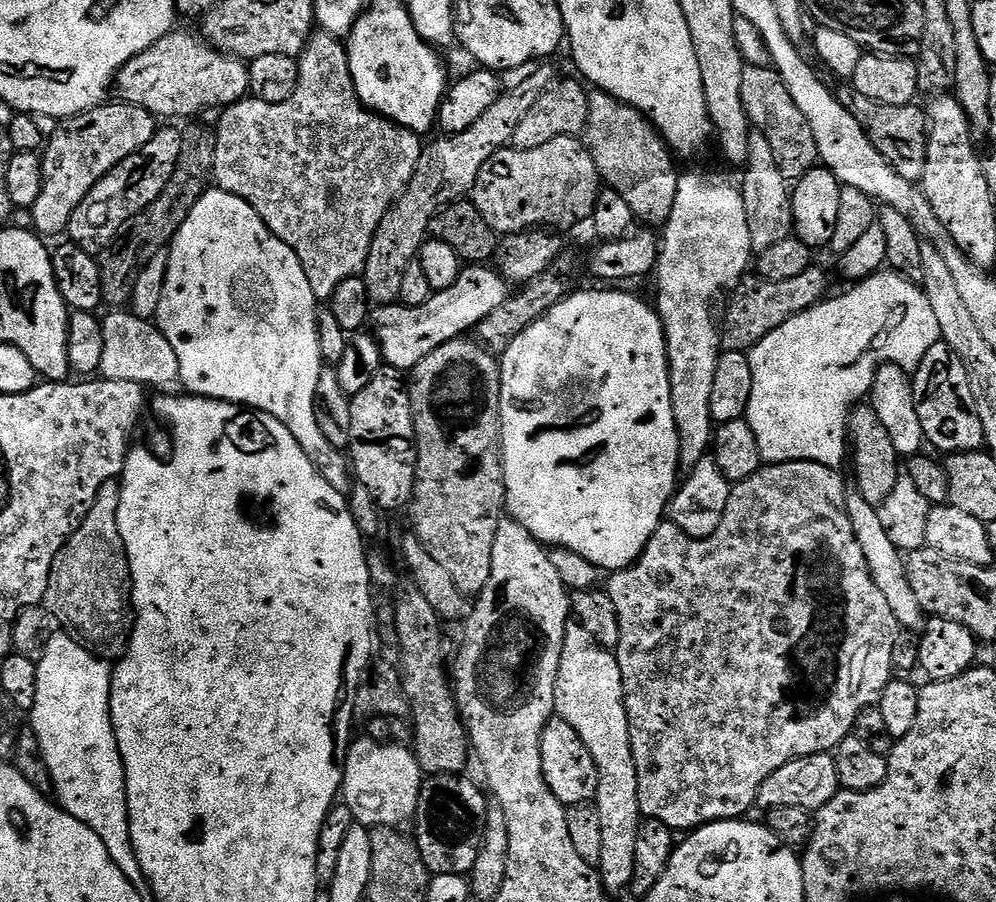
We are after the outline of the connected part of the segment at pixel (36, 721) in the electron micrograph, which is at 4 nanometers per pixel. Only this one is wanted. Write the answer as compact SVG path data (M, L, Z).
M53 632L46 642L46 651L36 665L36 702L30 709L30 727L39 744L39 755L52 777L54 796L56 794L59 807L78 818L78 822L90 826L90 830L94 830L94 834L98 834L104 844L113 849L127 849L132 842L132 831L128 825L126 778L112 729L112 711L108 705L108 695L112 693L113 669L104 664L107 663L91 652L86 652L67 632Z

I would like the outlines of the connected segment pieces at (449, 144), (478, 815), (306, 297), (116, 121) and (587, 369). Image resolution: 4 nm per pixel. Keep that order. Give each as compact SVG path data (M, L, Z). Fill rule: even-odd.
M552 62L541 63L534 74L530 74L530 78L526 78L519 86L501 91L494 106L490 106L490 110L486 110L486 114L482 114L482 118L478 118L478 122L470 126L470 130L462 130L462 134L453 136L441 135L440 140L433 144L423 145L415 174L391 210L382 218L374 234L370 254L366 258L362 279L373 305L383 306L399 301L402 273L410 261L417 259L436 213L471 193L482 166L490 162L494 153L509 147L514 130L518 130L522 118L526 118L534 102L538 102L538 98L542 98L542 94L546 94L546 90L557 83L557 80L558 75L556 76L556 68Z
M467 775L428 776L421 783L416 807L414 843L429 873L467 877L484 843L484 825L488 823L489 797L485 789L467 780Z
M215 186L209 187L200 195L200 199L190 210L186 222L182 222L182 226L176 231L176 236L172 239L167 254L168 269L164 274L162 300L158 302L155 323L166 338L166 342L170 342L176 355L178 370L180 371L179 383L181 385L184 383L188 387L185 389L191 395L205 396L211 400L228 400L231 404L238 404L249 410L265 412L278 418L278 422L282 422L282 426L286 426L286 430L290 430L290 434L294 434L298 446L310 458L316 471L326 478L326 482L330 482L330 486L334 486L334 490L345 494L351 493L352 484L354 488L354 473L350 467L349 457L341 449L330 446L326 434L322 434L322 426L316 417L318 411L316 387L319 386L320 379L322 379L322 373L316 369L316 356L320 353L318 326L316 325L318 297L310 286L310 278L306 278L306 270L302 270L302 262L298 262L298 254L294 254L294 250L290 250L290 246L286 246L286 242L282 242L271 232L266 226L266 222L262 222L262 218L254 210L254 206L250 206L250 202L246 202L229 192L224 192Z
M105 102L98 108L69 116L57 127L61 128L53 136L47 137L40 165L42 179L30 209L31 227L41 237L49 238L48 236L56 236L59 232L63 233L74 210L78 210L92 187L107 172L114 170L118 162L142 150L142 146L146 146L146 142L154 138L158 130L157 117L133 104L115 103Z
M573 291L559 300L554 307L540 320L536 320L522 334L518 334L508 344L506 351L502 353L500 366L500 451L502 453L502 463L504 466L504 490L506 493L506 508L512 516L529 532L532 536L537 536L539 543L544 546L555 546L574 550L574 554L582 554L582 558L589 560L596 568L601 570L619 570L629 568L634 561L639 560L650 534L665 519L666 509L678 487L678 476L676 472L681 471L680 466L680 435L678 426L674 422L674 406L672 405L672 387L668 377L668 343L664 337L664 324L660 321L659 315L651 307L648 308L636 296L631 296L628 292L579 292Z

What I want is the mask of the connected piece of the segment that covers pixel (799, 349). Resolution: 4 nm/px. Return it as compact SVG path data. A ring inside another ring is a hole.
M881 270L866 280L853 283L849 288L852 288L849 292L844 292L841 296L834 297L835 295L833 295L831 298L825 298L809 308L808 311L790 318L790 322L786 322L782 326L778 326L778 330L766 334L766 338L759 340L747 353L752 371L752 393L746 419L754 430L754 438L760 442L761 461L768 464L784 464L787 460L809 460L810 462L818 462L827 468L843 469L843 464L844 467L846 464L846 429L850 409L859 405L863 401L860 400L863 396L865 399L871 393L877 368L881 364L897 364L903 372L915 373L916 369L928 359L930 353L935 349L932 347L941 343L939 326L934 312L931 310L930 302L927 301L927 294L925 294L923 287L917 286L907 276L893 270Z

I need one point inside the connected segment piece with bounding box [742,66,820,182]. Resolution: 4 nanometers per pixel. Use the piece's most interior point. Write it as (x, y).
(770, 109)

